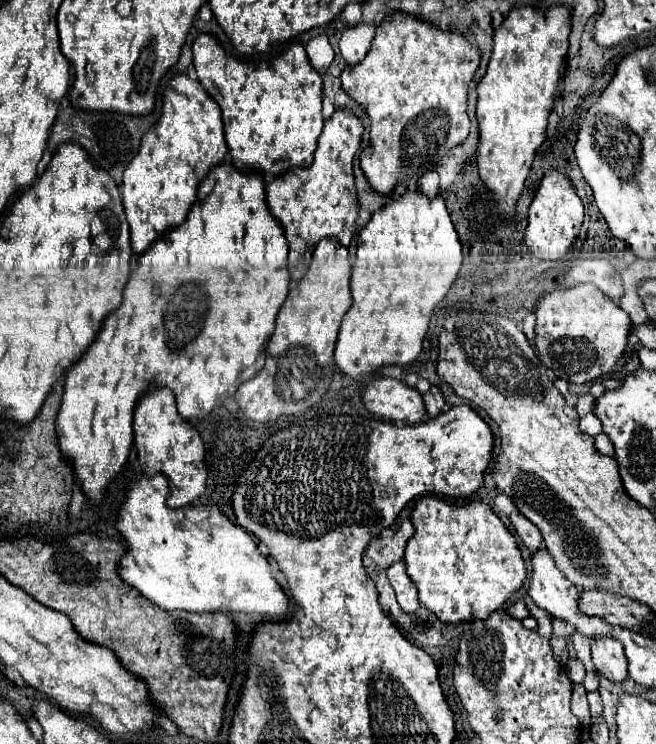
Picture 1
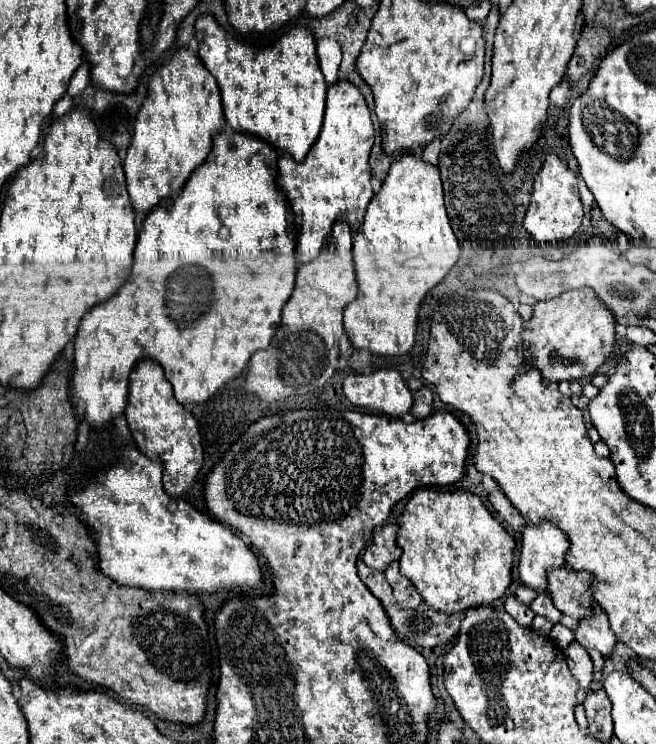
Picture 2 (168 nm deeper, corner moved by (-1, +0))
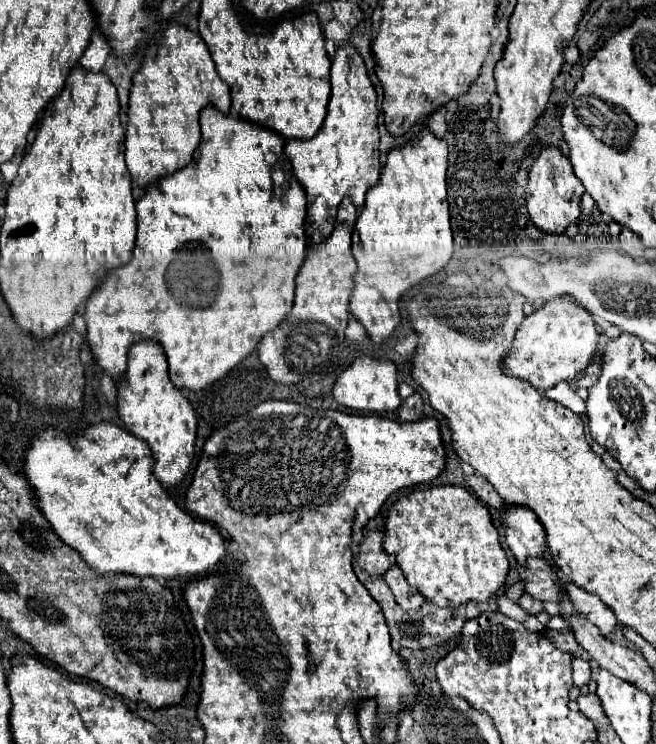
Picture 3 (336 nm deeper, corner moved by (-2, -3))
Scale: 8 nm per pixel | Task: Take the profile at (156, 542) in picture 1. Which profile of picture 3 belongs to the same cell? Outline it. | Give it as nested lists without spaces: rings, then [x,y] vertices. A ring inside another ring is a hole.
[[[111,423],[91,425],[77,437],[47,429],[33,437],[25,457],[27,479],[35,485],[35,497],[39,497],[39,505],[43,505],[43,513],[47,513],[55,533],[59,533],[67,545],[73,545],[95,573],[123,573],[153,577],[157,581],[205,577],[209,567],[215,567],[223,557],[227,557],[225,539],[215,525],[179,509],[173,497],[169,497],[155,479],[153,467],[155,457],[145,441],[139,441]]]

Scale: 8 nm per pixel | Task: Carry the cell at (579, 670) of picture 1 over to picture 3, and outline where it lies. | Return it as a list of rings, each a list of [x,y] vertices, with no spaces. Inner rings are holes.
[[[573,659],[573,683],[577,687],[585,687],[591,679],[591,669],[589,663],[583,659]]]

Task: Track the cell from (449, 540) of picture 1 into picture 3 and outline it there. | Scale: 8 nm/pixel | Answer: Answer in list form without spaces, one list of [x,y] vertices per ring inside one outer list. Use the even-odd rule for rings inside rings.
[[[429,487],[401,497],[389,509],[383,547],[387,553],[397,555],[397,565],[405,573],[409,585],[413,585],[425,599],[439,607],[459,607],[469,601],[489,601],[505,587],[509,573],[509,561],[487,507],[465,487]]]

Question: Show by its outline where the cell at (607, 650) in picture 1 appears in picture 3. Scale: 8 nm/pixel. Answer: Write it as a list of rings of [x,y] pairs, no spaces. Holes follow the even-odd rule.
[[[567,583],[567,593],[571,597],[575,611],[581,617],[595,623],[603,637],[607,637],[611,631],[615,631],[615,627],[617,627],[615,615],[611,613],[611,609],[607,609],[607,605],[599,597],[595,597],[595,595],[591,595],[591,593],[587,593],[587,591],[579,589],[577,585],[571,585],[571,583]]]

